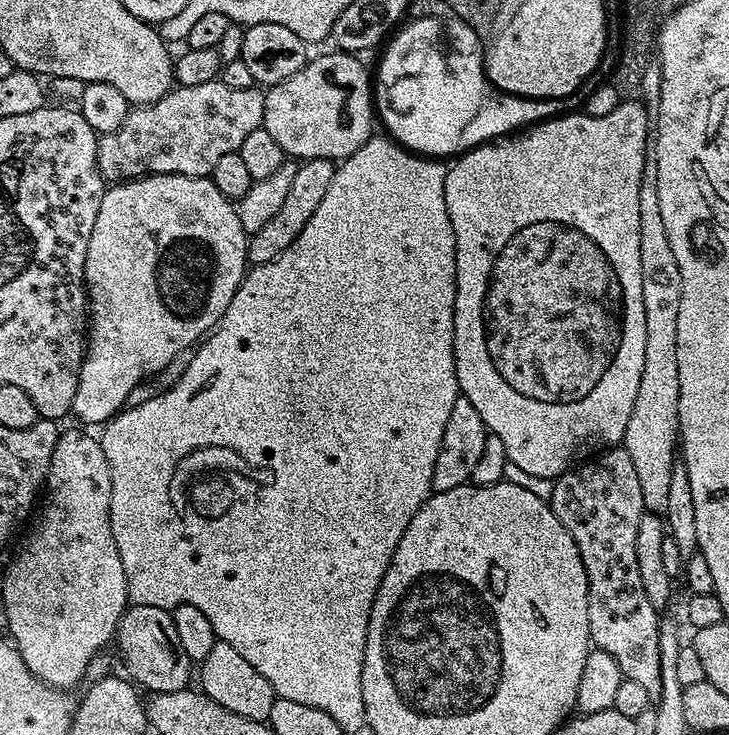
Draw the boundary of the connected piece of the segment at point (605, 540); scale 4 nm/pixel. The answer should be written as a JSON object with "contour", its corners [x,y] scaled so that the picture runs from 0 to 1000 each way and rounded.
{"contour":[[[846,607],[791,630],[763,649],[754,684],[765,710],[771,710],[782,732],[787,732],[793,754],[798,754],[798,770],[807,788],[804,841],[809,852],[808,872],[822,886],[837,890],[842,901],[848,901],[848,912],[853,912],[857,925],[877,928],[879,933],[886,933],[886,944],[904,948],[908,939],[907,834],[892,824],[892,816],[881,803],[881,786],[875,781],[870,731],[875,727],[875,710],[886,693],[881,661],[875,661],[875,639],[870,639],[864,618],[855,607]]]}

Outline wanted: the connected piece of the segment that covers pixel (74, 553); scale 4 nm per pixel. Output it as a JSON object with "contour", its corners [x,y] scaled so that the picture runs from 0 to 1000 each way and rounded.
{"contour":[[[84,586],[80,601],[74,607],[74,618],[69,623],[69,639],[63,654],[63,668],[58,675],[58,684],[52,691],[52,701],[43,709],[44,720],[33,729],[27,747],[16,756],[11,774],[5,778],[5,805],[3,814],[8,819],[10,864],[19,872],[19,879],[27,887],[30,901],[59,931],[78,939],[99,939],[99,935],[114,922],[126,903],[126,897],[155,875],[159,864],[159,853],[167,841],[171,827],[177,826],[176,799],[173,797],[173,781],[167,776],[167,759],[162,759],[162,743],[156,737],[156,727],[151,721],[151,672],[154,671],[154,652],[151,650],[151,634],[145,618],[140,612],[136,597],[129,592],[119,593],[115,588]]]}

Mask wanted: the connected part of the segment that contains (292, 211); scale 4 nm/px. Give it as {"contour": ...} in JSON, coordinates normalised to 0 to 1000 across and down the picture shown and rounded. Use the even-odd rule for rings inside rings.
{"contour":[[[442,215],[420,218],[412,223],[409,237],[403,237],[403,248],[398,252],[398,260],[392,263],[392,269],[388,272],[385,283],[376,291],[376,297],[370,297],[370,302],[365,302],[365,307],[359,307],[359,313],[342,320],[342,361],[376,356],[376,351],[381,351],[381,346],[387,346],[405,329],[409,318],[414,318],[414,313],[420,309],[420,302],[425,302],[431,286],[436,286],[442,269],[447,269],[447,259],[453,259],[453,248],[458,248],[461,231],[462,224],[457,219]]]}

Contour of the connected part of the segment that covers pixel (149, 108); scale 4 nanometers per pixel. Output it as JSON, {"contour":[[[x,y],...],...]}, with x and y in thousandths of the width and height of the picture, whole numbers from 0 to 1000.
{"contour":[[[300,106],[277,112],[277,117],[237,118],[221,136],[210,141],[182,146],[173,166],[155,180],[144,180],[134,189],[134,226],[144,246],[189,245],[193,239],[278,239],[289,241],[295,223],[317,207],[328,207],[332,192],[362,166],[362,125],[347,117],[321,122]]]}

